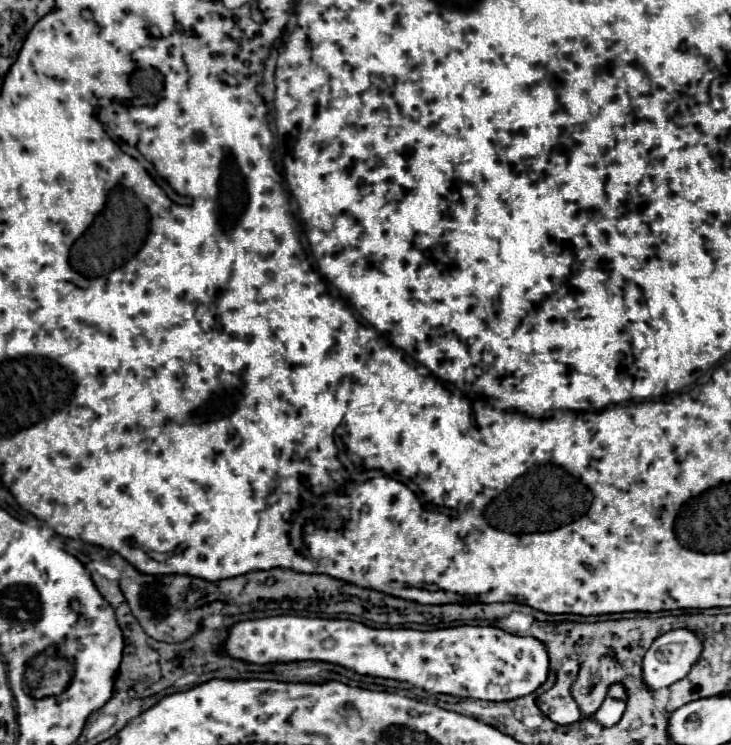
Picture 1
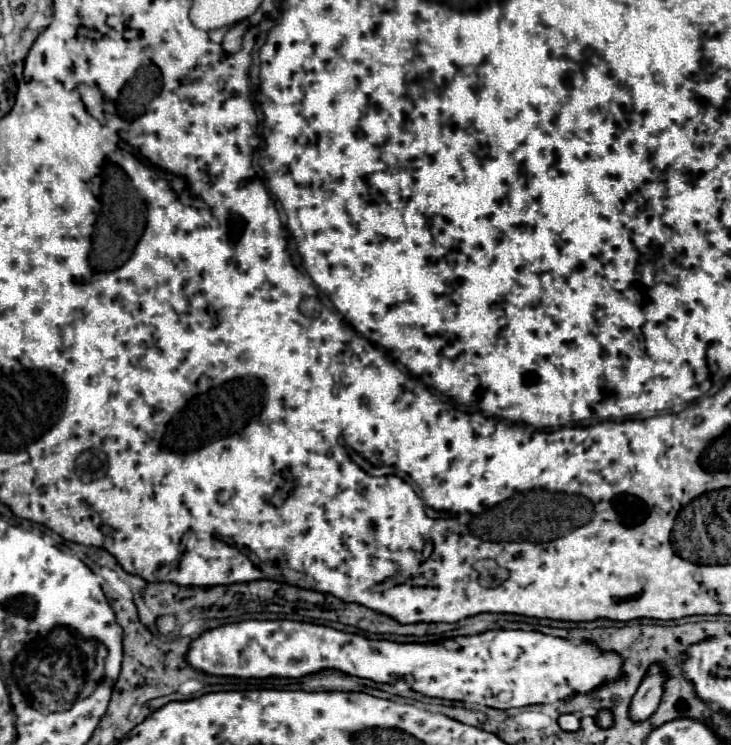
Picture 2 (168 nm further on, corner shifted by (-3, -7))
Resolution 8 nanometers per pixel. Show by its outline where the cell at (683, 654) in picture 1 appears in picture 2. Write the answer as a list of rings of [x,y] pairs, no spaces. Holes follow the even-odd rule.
[[[651,664],[651,668],[647,670],[647,676],[643,678],[643,682],[637,688],[637,694],[633,696],[629,714],[633,720],[641,722],[647,720],[659,706],[659,700],[663,696],[663,680],[667,680],[667,672],[663,672],[663,668],[659,668],[659,664]]]

